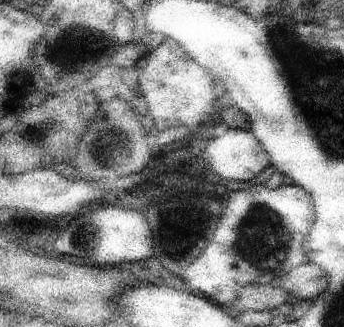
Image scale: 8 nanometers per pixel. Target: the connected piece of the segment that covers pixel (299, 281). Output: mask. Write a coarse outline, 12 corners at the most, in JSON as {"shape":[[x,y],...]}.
{"shape":[[320,265],[294,268],[278,284],[293,301],[314,301],[328,288]]}

